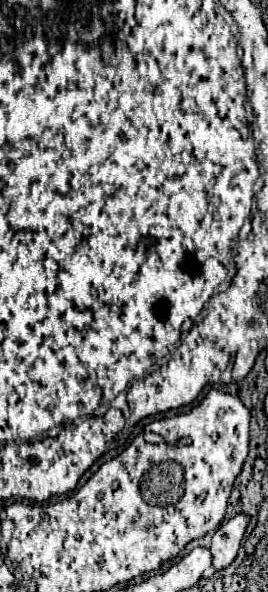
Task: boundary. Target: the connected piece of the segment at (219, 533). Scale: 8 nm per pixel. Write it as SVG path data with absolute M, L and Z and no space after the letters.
M238 514L228 522L222 522L220 528L214 532L210 552L212 552L212 568L216 572L224 570L228 564L234 562L246 526L248 526L248 516Z

